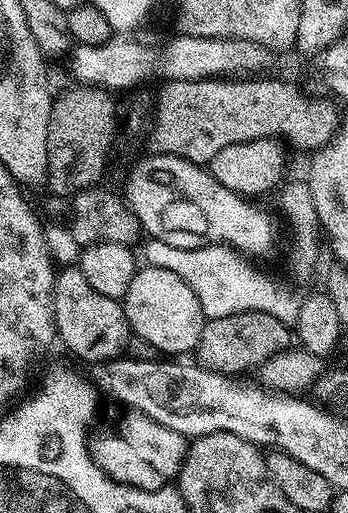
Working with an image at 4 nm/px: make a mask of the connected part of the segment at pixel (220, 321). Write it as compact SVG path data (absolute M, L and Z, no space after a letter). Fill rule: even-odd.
M242 311L205 320L200 341L194 350L195 360L203 367L227 377L248 375L251 369L267 366L279 353L287 353L294 333L285 322L262 311Z

